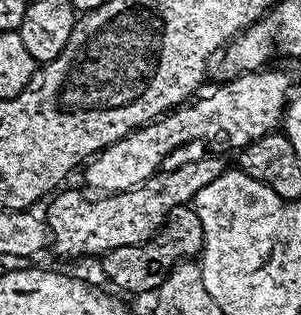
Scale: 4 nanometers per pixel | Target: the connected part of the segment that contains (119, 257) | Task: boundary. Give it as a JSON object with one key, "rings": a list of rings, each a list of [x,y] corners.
{"rings":[[[186,205],[171,209],[171,213],[165,216],[165,223],[146,243],[111,249],[100,256],[100,260],[104,272],[118,292],[130,291],[133,295],[141,295],[144,291],[156,292],[176,263],[196,260],[200,256],[202,245],[203,225],[196,210]]]}

